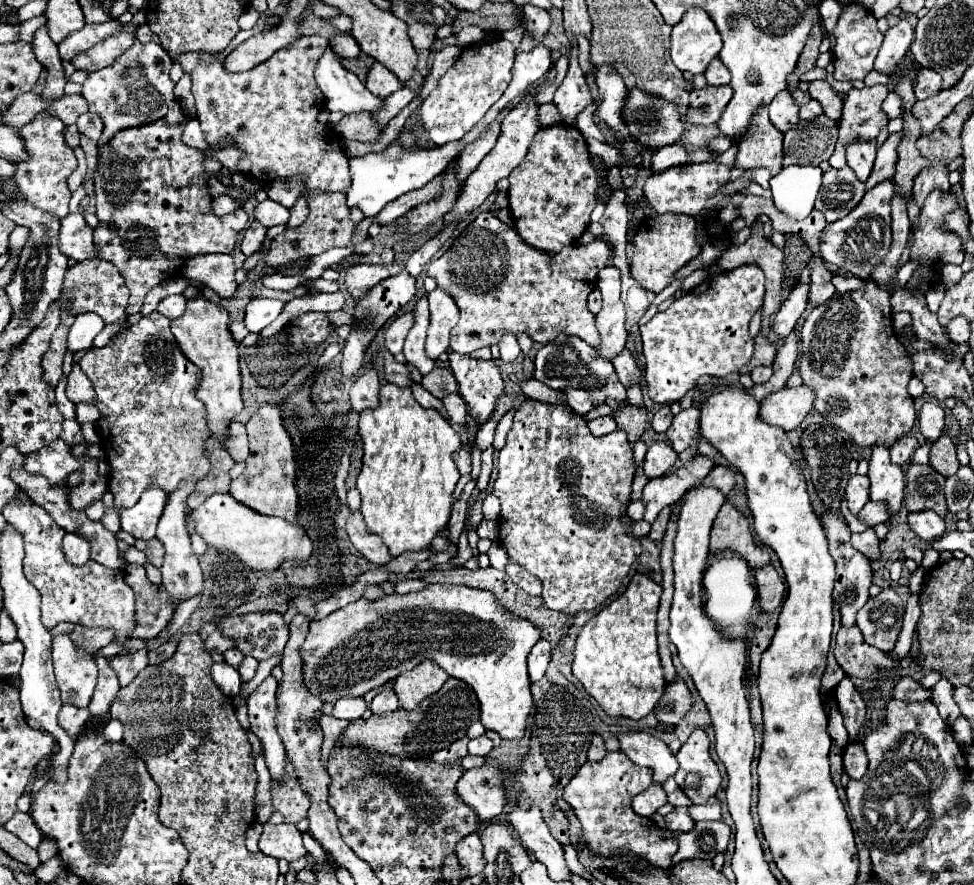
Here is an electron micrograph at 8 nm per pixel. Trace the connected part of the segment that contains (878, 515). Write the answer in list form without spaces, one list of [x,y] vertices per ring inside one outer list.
[[[868,501],[868,505],[858,513],[860,521],[868,523],[870,527],[874,527],[876,523],[884,523],[886,519],[890,519],[890,513],[886,511],[886,505],[884,503],[874,503],[874,501]]]

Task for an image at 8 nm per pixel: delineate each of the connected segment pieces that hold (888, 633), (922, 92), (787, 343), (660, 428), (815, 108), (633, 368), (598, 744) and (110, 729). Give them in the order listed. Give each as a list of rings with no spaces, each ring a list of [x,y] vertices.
[[[882,589],[878,597],[866,601],[858,611],[856,625],[860,627],[864,641],[884,653],[892,651],[902,631],[904,601],[892,589]]]
[[[922,67],[922,69],[918,71],[916,85],[914,85],[914,95],[916,95],[916,99],[928,99],[928,97],[932,97],[932,95],[938,95],[938,93],[940,93],[940,83],[942,83],[942,77],[940,77],[934,69]]]
[[[796,329],[792,331],[792,335],[788,335],[784,339],[784,345],[778,349],[778,355],[776,355],[776,361],[772,365],[774,369],[774,375],[770,377],[768,383],[764,385],[754,385],[752,389],[748,389],[750,395],[754,395],[758,401],[762,401],[764,397],[768,397],[770,393],[782,389],[788,381],[788,377],[792,375],[794,371],[794,363],[798,359],[798,335],[796,335]]]
[[[662,405],[662,407],[654,413],[650,425],[652,425],[652,429],[654,429],[656,433],[666,433],[668,427],[672,425],[672,413],[670,413],[670,407],[668,407],[668,405]]]
[[[810,99],[806,105],[800,107],[800,119],[814,119],[814,117],[818,117],[820,113],[822,113],[822,107],[820,107],[818,101],[814,101],[814,99]]]
[[[624,349],[618,357],[614,357],[614,367],[616,367],[616,373],[620,377],[620,381],[628,387],[630,383],[640,383],[642,381],[642,371],[638,369],[636,361],[632,359],[630,351]]]
[[[594,735],[592,745],[588,749],[588,759],[590,761],[600,761],[606,755],[606,747],[604,747],[604,739],[600,735]]]
[[[110,719],[110,723],[104,729],[104,735],[106,735],[108,741],[120,741],[122,739],[122,731],[124,731],[122,723],[118,719]]]

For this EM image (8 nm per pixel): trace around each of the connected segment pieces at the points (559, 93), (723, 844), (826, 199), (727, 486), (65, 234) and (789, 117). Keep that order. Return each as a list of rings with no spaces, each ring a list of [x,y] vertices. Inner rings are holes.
[[[571,43],[570,69],[554,95],[554,105],[558,107],[558,111],[562,113],[566,123],[570,123],[570,119],[576,119],[584,107],[592,105],[592,93],[586,85],[586,77],[584,77],[582,69],[580,69],[578,50],[578,45]]]
[[[698,821],[692,831],[676,833],[678,853],[674,863],[690,857],[714,859],[718,853],[724,853],[730,841],[730,827],[724,821]]]
[[[848,167],[830,169],[824,173],[816,209],[824,213],[828,223],[832,223],[846,217],[862,201],[864,193],[864,183],[858,181]]]
[[[724,465],[714,467],[702,481],[704,481],[704,485],[708,485],[708,487],[716,487],[716,489],[720,489],[724,495],[728,495],[728,493],[732,491],[732,487],[736,485],[732,467],[724,467]]]
[[[66,215],[62,219],[58,245],[62,253],[66,253],[76,261],[96,257],[94,243],[92,243],[92,229],[86,225],[84,215]]]
[[[786,89],[774,97],[774,101],[768,105],[770,109],[770,121],[776,125],[778,131],[788,131],[798,123],[798,105],[792,101],[790,93]]]

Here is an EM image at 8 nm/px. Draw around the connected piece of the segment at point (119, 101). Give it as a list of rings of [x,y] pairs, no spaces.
[[[136,41],[126,53],[118,57],[118,61],[90,73],[82,87],[82,95],[88,101],[90,111],[100,115],[106,125],[98,145],[110,141],[110,137],[124,127],[146,125],[166,115],[168,101],[174,99],[174,83],[170,79],[172,65],[174,61],[158,43]]]

